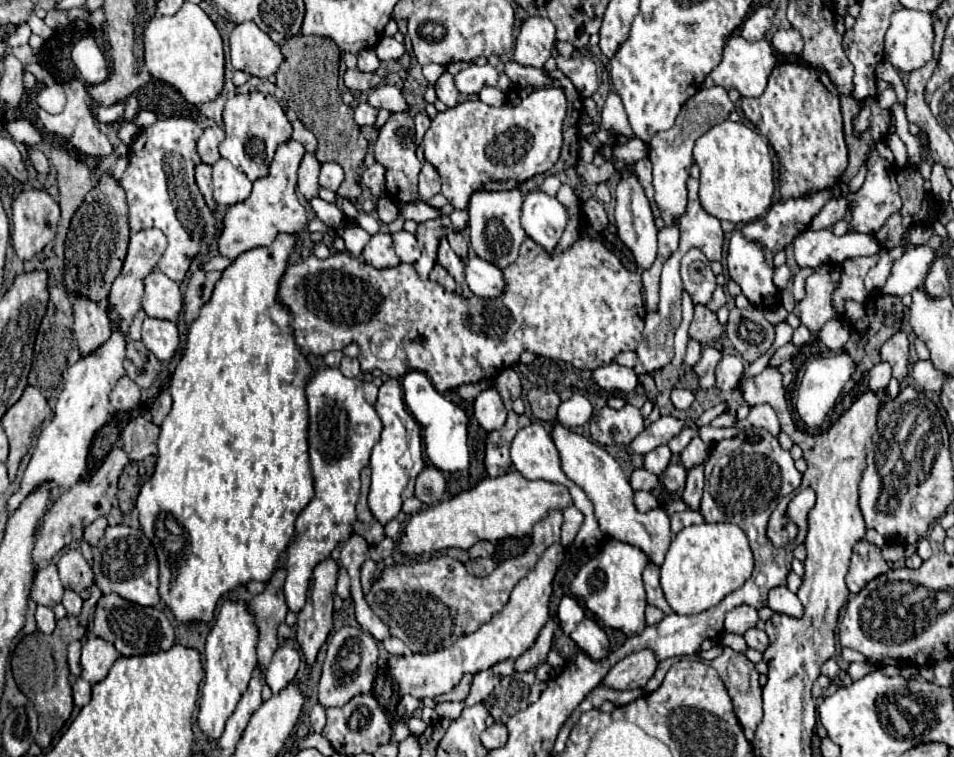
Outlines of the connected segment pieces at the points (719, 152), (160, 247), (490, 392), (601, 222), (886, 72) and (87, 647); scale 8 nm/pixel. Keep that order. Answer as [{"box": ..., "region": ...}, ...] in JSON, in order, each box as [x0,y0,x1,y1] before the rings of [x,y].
[{"box":[693,121,775,223],"region":[[[723,121],[697,139],[693,157],[701,169],[701,207],[709,215],[733,223],[751,223],[767,215],[775,183],[773,161],[769,157],[769,141],[765,137],[745,127],[743,123]]]},{"box":[109,229,167,335],"region":[[[143,229],[143,231],[131,233],[131,241],[129,241],[127,257],[125,257],[125,263],[123,263],[123,271],[113,281],[111,293],[109,293],[109,305],[119,315],[117,321],[109,321],[111,331],[121,331],[123,335],[129,333],[129,325],[131,325],[133,317],[137,315],[137,311],[141,309],[143,279],[145,279],[147,273],[153,271],[153,267],[157,265],[157,261],[161,259],[161,255],[163,255],[165,249],[167,249],[167,237],[159,229]]]},{"box":[473,387,505,431],"region":[[[495,387],[485,389],[473,403],[475,409],[475,419],[479,421],[479,425],[487,431],[495,431],[505,423],[505,415],[503,413],[503,403],[501,403],[501,395]]]},{"box":[581,199,607,231],"region":[[[583,199],[581,201],[581,211],[585,215],[585,221],[595,229],[595,231],[603,231],[607,227],[607,215],[605,215],[605,209],[599,201],[595,199]]]},{"box":[877,61,907,103],"region":[[[881,61],[881,65],[877,65],[877,79],[883,79],[883,81],[889,81],[897,93],[897,101],[903,103],[905,101],[905,95],[907,95],[907,89],[899,77],[899,71],[889,63],[889,61]]]},{"box":[79,635,119,685],"region":[[[91,635],[81,649],[81,659],[79,659],[81,677],[91,685],[103,681],[113,663],[117,661],[117,657],[119,653],[113,649],[113,645]]]}]

